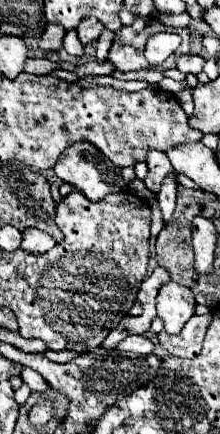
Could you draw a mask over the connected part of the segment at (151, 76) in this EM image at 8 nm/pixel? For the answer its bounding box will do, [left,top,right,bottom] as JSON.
[110,69,164,83]

